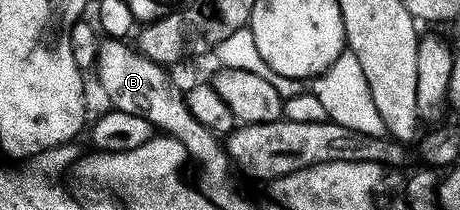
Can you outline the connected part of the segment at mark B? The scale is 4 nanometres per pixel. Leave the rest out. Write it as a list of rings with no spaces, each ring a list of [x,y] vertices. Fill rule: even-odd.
[[[106,38],[100,42],[95,74],[102,91],[109,96],[112,108],[147,119],[157,131],[168,135],[174,141],[183,143],[186,154],[197,160],[206,177],[217,189],[229,189],[233,185],[235,165],[230,160],[222,138],[191,115],[185,101],[185,93],[171,79],[164,66],[144,57],[120,38]]]

